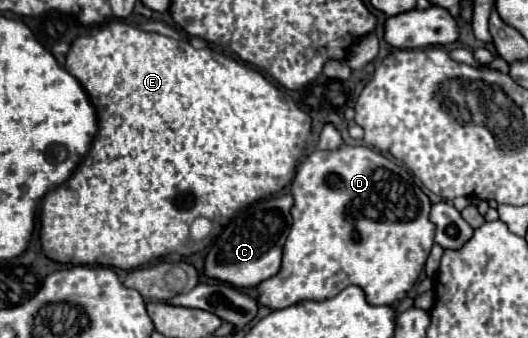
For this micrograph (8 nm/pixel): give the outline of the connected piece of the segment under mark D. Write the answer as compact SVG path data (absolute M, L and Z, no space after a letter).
M343 144L343 148L337 148L337 150L315 150L313 154L309 154L305 158L305 162L297 168L297 174L295 174L295 180L291 184L291 196L295 200L293 208L291 208L291 216L293 216L293 224L291 224L291 232L285 240L285 246L283 246L283 262L281 262L281 270L267 278L265 282L261 282L257 286L257 300L259 300L259 306L267 306L271 310L279 310L279 308L287 308L291 304L297 304L301 300L325 300L325 298L333 298L337 296L343 288L355 284L359 286L365 296L367 296L367 302L371 306L391 306L399 300L403 300L417 276L421 274L423 266L425 266L425 260L427 260L427 254L433 246L433 236L435 236L435 224L431 224L429 220L429 208L431 208L431 200L425 196L425 192L415 184L413 176L399 164L395 164L393 160L385 158L383 154L367 148L367 146L349 146L349 144Z

